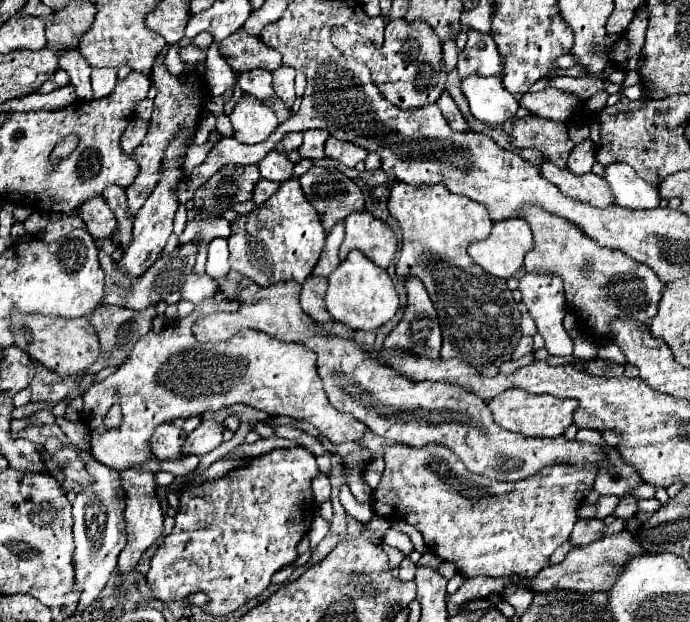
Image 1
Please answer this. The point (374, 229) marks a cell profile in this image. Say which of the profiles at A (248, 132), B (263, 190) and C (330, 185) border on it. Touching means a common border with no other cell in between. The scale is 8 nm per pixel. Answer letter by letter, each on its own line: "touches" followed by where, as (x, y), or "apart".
A: apart
B: apart
C: touches (352, 212)

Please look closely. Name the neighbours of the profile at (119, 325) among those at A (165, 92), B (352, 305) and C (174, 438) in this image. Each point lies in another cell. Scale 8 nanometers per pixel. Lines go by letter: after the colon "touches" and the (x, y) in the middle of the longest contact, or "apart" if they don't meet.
A: apart
B: apart
C: apart

